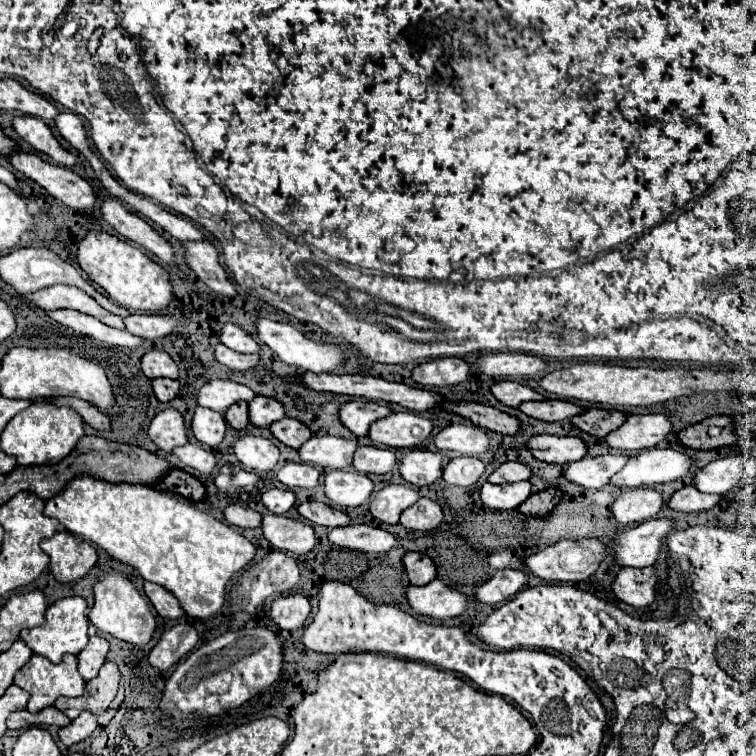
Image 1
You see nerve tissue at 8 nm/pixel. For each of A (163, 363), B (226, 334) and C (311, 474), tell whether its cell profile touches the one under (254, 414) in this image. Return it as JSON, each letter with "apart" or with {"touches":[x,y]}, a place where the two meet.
{"A":"apart","B":"apart","C":"apart"}

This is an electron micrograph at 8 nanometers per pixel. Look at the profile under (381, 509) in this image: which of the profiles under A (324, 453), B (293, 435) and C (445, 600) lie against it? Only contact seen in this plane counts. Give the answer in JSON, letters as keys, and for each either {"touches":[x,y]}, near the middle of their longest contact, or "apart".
{"A":"apart","B":"apart","C":"apart"}

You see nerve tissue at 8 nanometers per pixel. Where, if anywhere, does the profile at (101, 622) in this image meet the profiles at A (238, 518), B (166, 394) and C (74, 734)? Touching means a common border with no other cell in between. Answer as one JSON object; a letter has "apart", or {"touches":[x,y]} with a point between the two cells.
{"A":"apart","B":"apart","C":"apart"}

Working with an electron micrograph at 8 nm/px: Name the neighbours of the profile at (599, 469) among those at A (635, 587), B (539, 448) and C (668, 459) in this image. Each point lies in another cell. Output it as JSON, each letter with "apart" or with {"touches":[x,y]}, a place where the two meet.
{"A":"apart","B":{"touches":[575,460]},"C":{"touches":[619,470]}}

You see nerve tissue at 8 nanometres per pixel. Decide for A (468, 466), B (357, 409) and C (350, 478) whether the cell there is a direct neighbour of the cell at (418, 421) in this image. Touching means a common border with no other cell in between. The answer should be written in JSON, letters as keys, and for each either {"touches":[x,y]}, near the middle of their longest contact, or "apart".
{"A":"apart","B":{"touches":[377,419]},"C":"apart"}

